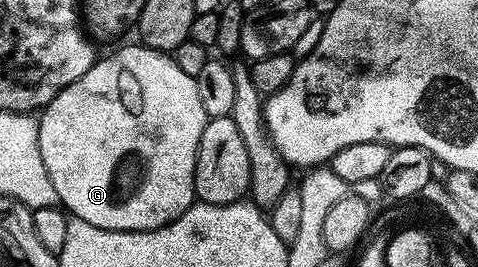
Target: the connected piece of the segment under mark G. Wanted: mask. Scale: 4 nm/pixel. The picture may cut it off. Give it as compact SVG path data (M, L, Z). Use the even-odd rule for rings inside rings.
M135 43L110 53L107 57L99 56L92 68L84 71L76 83L64 87L47 103L37 118L38 142L40 143L40 159L44 159L44 167L48 171L48 179L52 179L52 187L56 187L56 195L59 202L67 205L73 216L84 219L84 223L92 223L92 227L101 229L115 229L116 231L128 231L129 233L147 233L150 229L159 229L165 225L171 225L188 207L195 204L194 195L194 168L196 167L196 155L200 135L204 135L204 127L207 123L204 103L200 103L200 91L195 77L180 71L180 67L174 62L169 52L160 49L149 49L147 45Z

